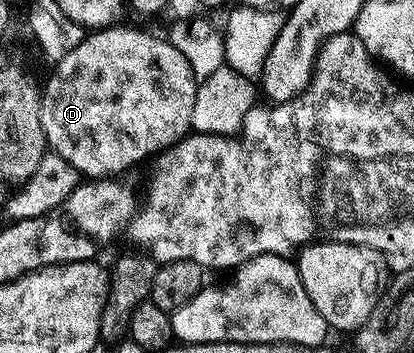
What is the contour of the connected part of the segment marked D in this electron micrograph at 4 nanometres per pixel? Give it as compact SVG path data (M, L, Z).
M116 24L106 28L99 28L84 36L81 44L77 44L77 48L73 48L73 52L69 52L69 56L65 56L52 69L55 71L52 72L51 79L47 82L47 87L44 85L41 90L39 100L41 128L47 137L48 147L54 153L65 156L65 160L69 160L69 164L73 164L73 168L77 168L80 175L86 176L91 180L107 180L112 176L119 176L115 174L129 169L130 166L137 165L138 162L145 161L147 157L150 159L152 156L162 154L170 146L182 142L193 130L191 121L193 120L193 104L197 79L190 68L189 60L166 37L163 37L164 39L158 38L155 34L146 34L143 30L134 30L131 26L123 25Z

